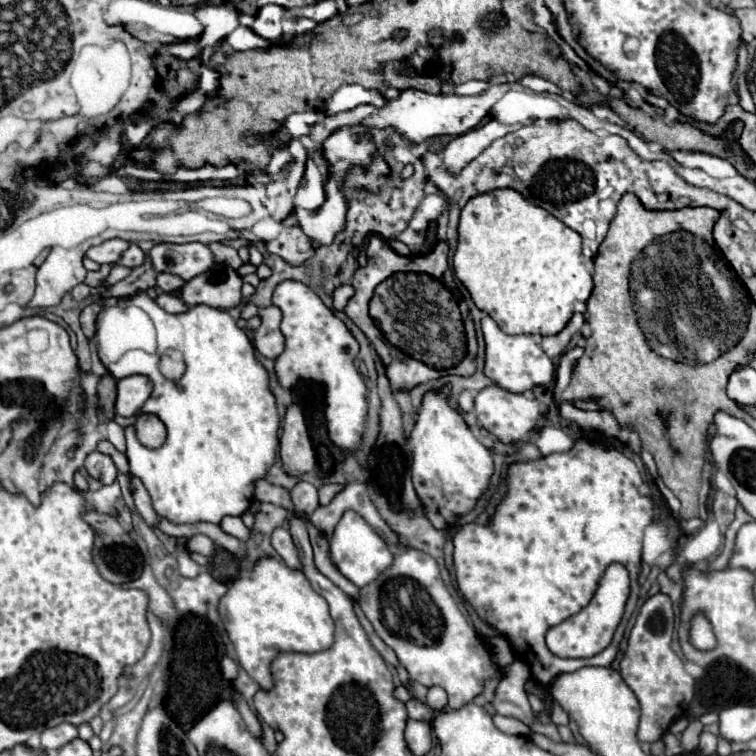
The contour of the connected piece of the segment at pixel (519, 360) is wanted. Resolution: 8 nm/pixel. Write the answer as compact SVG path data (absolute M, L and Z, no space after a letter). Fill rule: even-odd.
M488 315L482 317L482 333L486 341L484 375L510 393L524 393L536 385L546 385L554 379L554 363L534 341L532 335L506 335Z

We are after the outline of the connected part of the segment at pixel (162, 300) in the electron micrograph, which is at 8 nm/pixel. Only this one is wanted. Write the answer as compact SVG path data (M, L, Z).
M160 293L158 299L156 299L156 303L158 303L162 309L166 309L168 313L186 313L186 311L190 309L188 305L184 305L184 301L182 301L180 297L170 295L170 293Z

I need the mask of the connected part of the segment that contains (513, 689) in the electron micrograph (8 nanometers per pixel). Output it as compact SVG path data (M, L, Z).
M514 661L508 667L508 671L500 679L494 699L492 699L492 707L496 713L516 717L516 719L524 721L526 725L534 723L536 717L528 703L528 695L524 691L524 683L528 681L528 677L530 677L530 669L524 663Z

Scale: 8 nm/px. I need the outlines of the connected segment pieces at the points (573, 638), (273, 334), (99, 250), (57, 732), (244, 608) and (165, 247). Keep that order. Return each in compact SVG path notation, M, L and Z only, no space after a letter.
M612 563L606 569L604 577L600 579L592 601L580 613L568 617L566 621L562 621L560 625L552 627L546 633L548 649L558 657L592 657L594 653L600 653L602 649L606 649L612 641L612 635L614 635L620 619L622 619L624 605L628 601L628 593L630 593L628 571L620 563Z
M270 305L260 309L262 325L254 333L254 347L260 355L268 359L276 359L284 351L284 335L280 333L280 319L282 313L278 307Z
M110 239L110 241L104 241L104 243L96 245L96 247L90 247L88 253L86 253L86 257L90 257L92 261L96 261L100 265L104 265L104 263L114 265L114 263L118 263L120 255L128 249L128 245L130 245L128 241Z
M56 725L56 727L46 729L42 733L42 749L44 751L60 749L68 741L72 741L74 737L78 737L78 729L74 725Z
M260 557L250 573L242 579L234 579L228 587L228 593L220 599L220 617L224 623L224 629L234 643L238 663L244 667L244 671L262 687L270 689L270 661L280 651L300 651L300 653L318 653L332 645L334 641L334 621L328 611L326 599L312 589L308 579L300 569L290 569L284 565L284 561L274 557Z
M158 243L148 251L152 265L158 273L178 275L184 281L208 271L214 265L214 257L210 249L202 243L188 243L188 245L172 245L172 243Z

